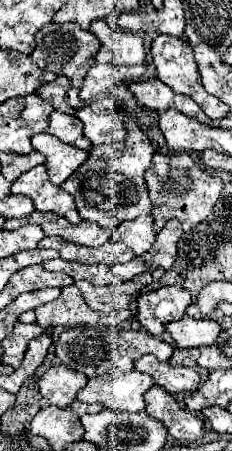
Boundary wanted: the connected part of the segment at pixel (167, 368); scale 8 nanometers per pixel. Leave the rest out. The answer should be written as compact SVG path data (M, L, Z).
M152 354L138 358L134 362L134 368L138 372L150 374L154 378L154 384L166 390L168 394L190 392L200 384L200 374L196 370L184 366L172 366L170 362L160 362Z

